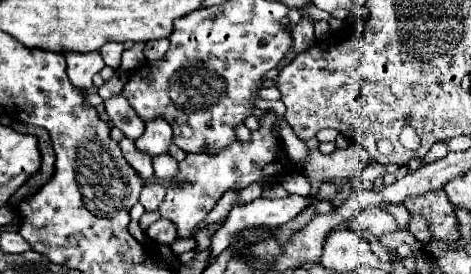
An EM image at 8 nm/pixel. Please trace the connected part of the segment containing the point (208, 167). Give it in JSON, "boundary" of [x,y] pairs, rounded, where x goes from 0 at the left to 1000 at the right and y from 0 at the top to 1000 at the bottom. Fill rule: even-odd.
{"boundary":[[[573,409],[565,431],[552,431],[552,474],[535,482],[531,518],[493,518],[484,540],[476,540],[463,562],[399,562],[391,591],[382,591],[382,628],[369,657],[395,664],[391,686],[352,693],[352,723],[340,745],[335,774],[344,796],[357,796],[378,832],[378,869],[403,869],[412,832],[446,781],[446,766],[459,752],[463,723],[484,686],[522,686],[535,664],[565,657],[569,650],[594,650],[607,628],[611,577],[599,540],[599,526],[577,496],[582,460],[582,409]]]}

